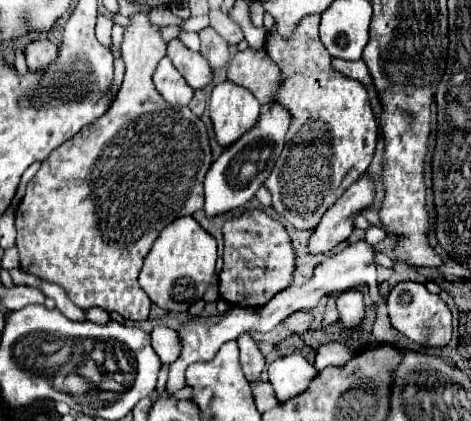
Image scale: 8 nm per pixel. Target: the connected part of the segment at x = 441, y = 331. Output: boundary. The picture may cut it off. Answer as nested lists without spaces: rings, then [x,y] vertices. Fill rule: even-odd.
[[[400,282],[390,290],[390,294],[388,294],[388,316],[390,316],[392,326],[400,334],[404,334],[410,342],[414,342],[422,348],[436,350],[436,348],[442,348],[450,342],[450,336],[452,336],[450,310],[440,296],[430,294],[426,290],[426,286],[420,282]]]

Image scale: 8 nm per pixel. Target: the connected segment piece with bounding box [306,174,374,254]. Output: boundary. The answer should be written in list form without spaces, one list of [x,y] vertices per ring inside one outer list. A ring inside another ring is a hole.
[[[364,174],[358,178],[346,192],[344,196],[330,206],[330,210],[322,216],[320,224],[312,230],[312,236],[306,244],[310,254],[326,254],[330,252],[336,244],[344,242],[354,228],[354,216],[372,204],[374,188],[368,176]]]

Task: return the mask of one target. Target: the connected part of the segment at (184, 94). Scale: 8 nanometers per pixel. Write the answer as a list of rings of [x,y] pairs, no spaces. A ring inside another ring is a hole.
[[[168,58],[160,60],[154,72],[154,85],[162,98],[172,106],[188,106],[194,92]]]

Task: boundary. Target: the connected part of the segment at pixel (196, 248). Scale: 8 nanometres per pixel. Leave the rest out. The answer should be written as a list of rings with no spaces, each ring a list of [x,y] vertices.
[[[178,218],[162,230],[162,236],[154,242],[144,258],[138,282],[154,304],[170,312],[186,312],[188,308],[172,308],[174,304],[192,306],[208,288],[216,284],[216,240],[200,228],[192,218]]]

